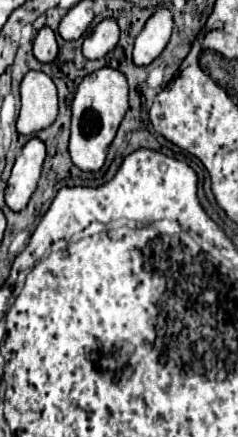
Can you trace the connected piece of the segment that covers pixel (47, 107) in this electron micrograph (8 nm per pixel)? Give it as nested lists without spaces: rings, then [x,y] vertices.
[[[28,71],[20,85],[22,107],[16,129],[22,135],[32,135],[50,127],[58,115],[58,97],[54,81],[42,71]]]

